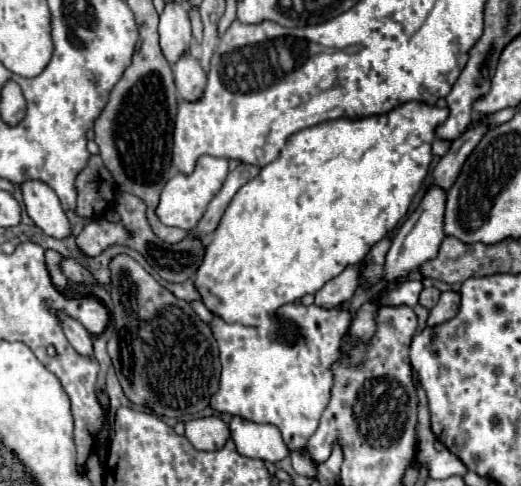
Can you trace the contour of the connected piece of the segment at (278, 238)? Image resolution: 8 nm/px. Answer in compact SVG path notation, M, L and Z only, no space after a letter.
M404 103L396 109L392 109L388 115L372 115L372 117L364 117L364 119L356 119L356 121L348 121L348 119L336 119L336 121L328 121L304 131L298 131L296 135L292 135L292 139L288 139L284 151L280 153L280 157L272 163L268 163L260 175L252 181L248 181L232 199L232 203L228 205L218 229L214 231L214 237L210 237L210 243L206 245L206 253L204 253L204 261L196 273L196 289L202 295L204 305L220 315L226 323L242 323L242 325L254 325L260 321L260 317L264 315L272 315L280 305L286 303L294 303L298 299L302 299L306 293L316 293L326 281L334 279L336 275L340 275L340 271L344 271L344 267L358 263L366 257L366 253L380 241L386 237L388 231L392 231L396 227L396 223L408 213L410 201L412 197L418 193L424 177L428 175L430 163L432 163L432 141L436 137L436 127L442 125L448 117L448 109L440 109L436 105L428 105L428 103Z

